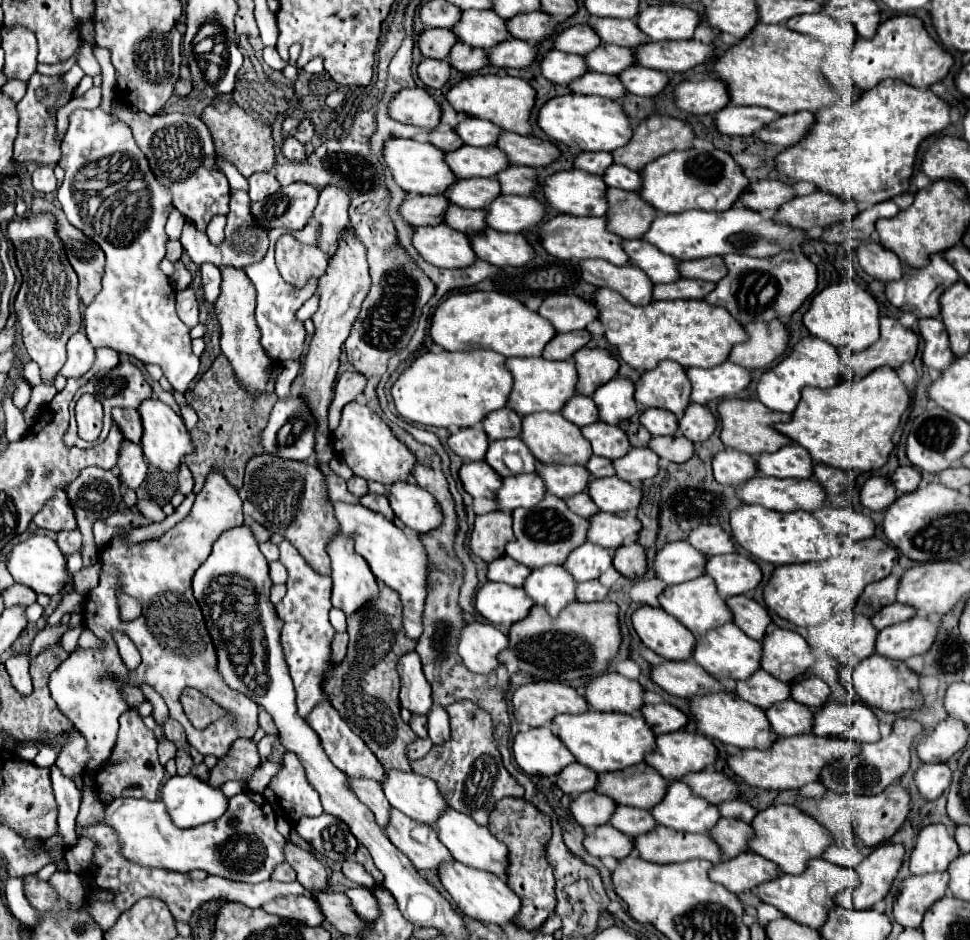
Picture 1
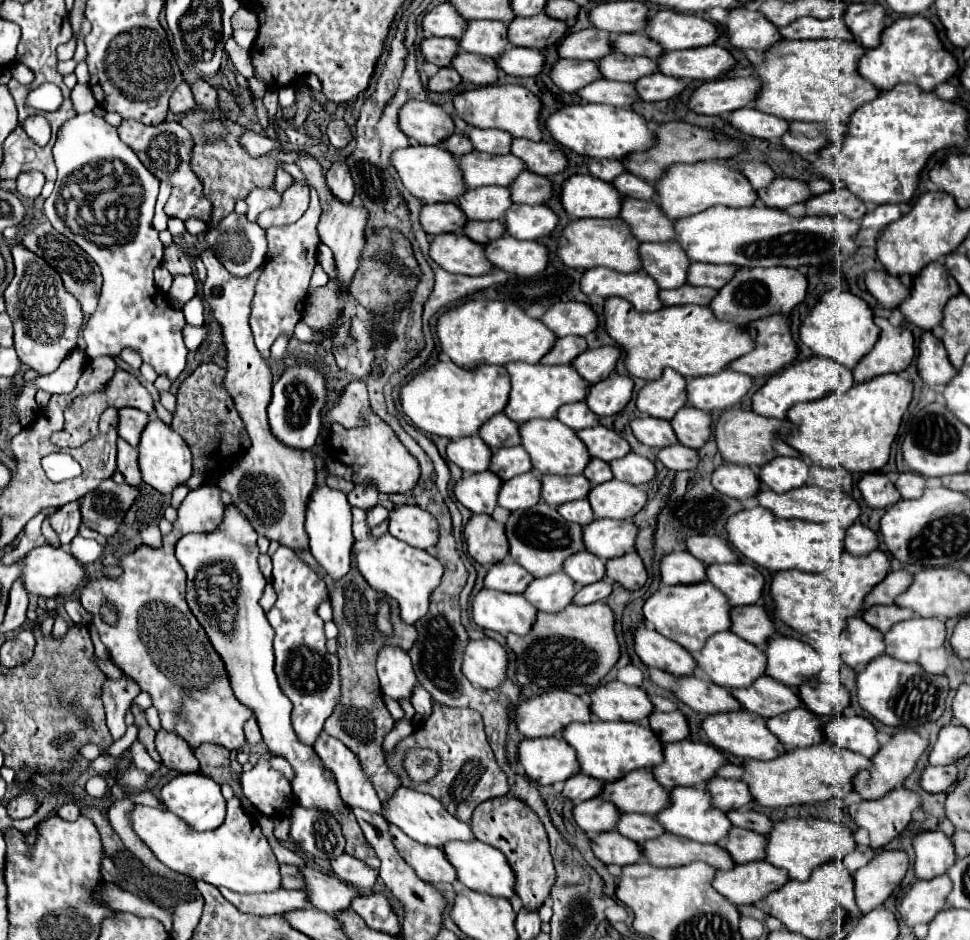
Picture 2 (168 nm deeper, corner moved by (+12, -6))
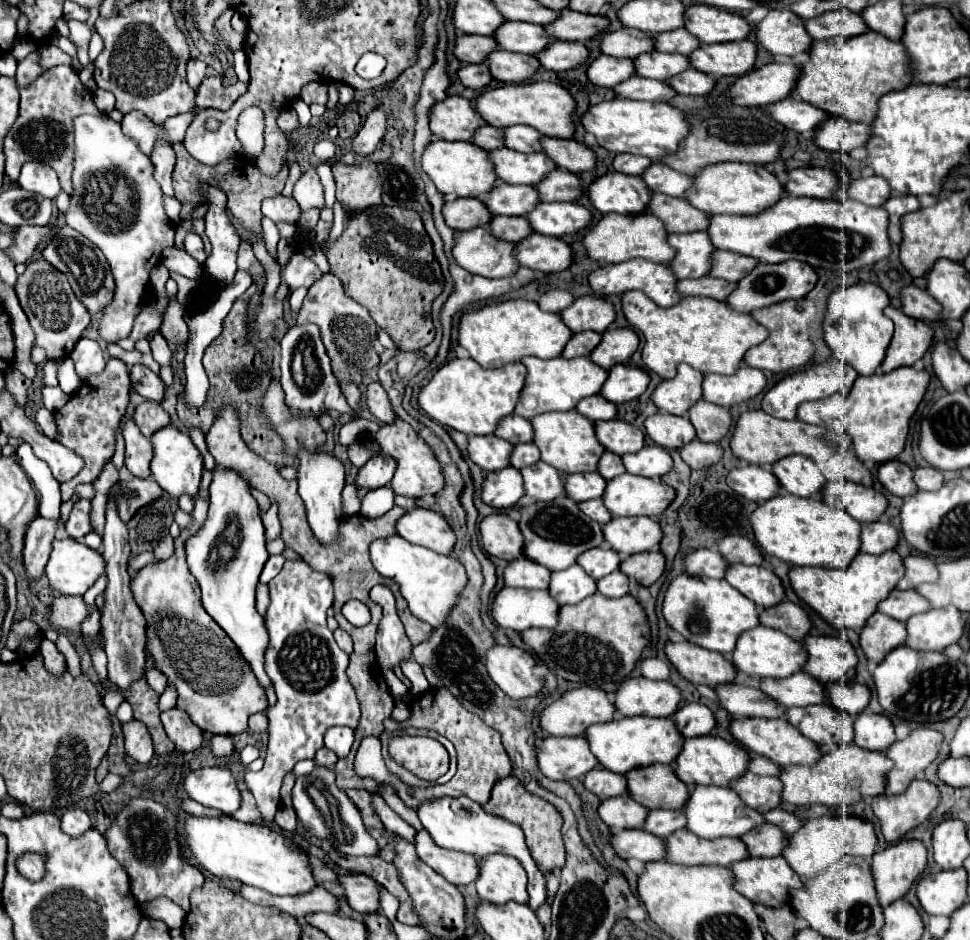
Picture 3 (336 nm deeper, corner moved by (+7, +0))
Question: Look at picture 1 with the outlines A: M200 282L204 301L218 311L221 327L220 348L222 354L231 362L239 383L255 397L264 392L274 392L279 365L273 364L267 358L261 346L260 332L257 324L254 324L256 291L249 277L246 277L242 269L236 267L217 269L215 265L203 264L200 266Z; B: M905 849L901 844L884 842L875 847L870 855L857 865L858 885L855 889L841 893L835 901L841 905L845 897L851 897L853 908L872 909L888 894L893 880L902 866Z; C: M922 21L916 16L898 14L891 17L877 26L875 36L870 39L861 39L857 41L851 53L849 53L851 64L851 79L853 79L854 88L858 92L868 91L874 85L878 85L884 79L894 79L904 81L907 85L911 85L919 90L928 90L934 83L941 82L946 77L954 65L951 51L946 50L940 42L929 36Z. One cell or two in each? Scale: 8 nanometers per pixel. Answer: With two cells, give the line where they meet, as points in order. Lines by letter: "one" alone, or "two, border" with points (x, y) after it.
A: two, border (220, 269), (222, 279), (220, 282), (220, 295), (214, 305)
B: one
C: one

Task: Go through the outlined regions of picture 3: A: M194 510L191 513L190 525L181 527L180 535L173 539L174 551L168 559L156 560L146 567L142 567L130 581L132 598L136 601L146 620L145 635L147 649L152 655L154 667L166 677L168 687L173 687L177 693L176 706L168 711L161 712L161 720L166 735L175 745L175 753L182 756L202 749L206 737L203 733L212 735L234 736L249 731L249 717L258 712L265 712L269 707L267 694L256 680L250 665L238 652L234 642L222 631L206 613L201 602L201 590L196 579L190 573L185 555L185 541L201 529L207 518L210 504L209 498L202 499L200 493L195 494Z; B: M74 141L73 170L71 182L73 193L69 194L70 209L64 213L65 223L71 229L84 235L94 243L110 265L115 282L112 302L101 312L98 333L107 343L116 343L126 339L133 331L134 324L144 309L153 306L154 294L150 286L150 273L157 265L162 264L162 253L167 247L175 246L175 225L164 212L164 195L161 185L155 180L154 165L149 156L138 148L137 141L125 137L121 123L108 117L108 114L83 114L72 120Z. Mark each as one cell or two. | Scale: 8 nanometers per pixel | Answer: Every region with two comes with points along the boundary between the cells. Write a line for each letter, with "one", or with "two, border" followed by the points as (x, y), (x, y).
A: two, border (175, 707), (184, 711), (203, 732)
B: one

